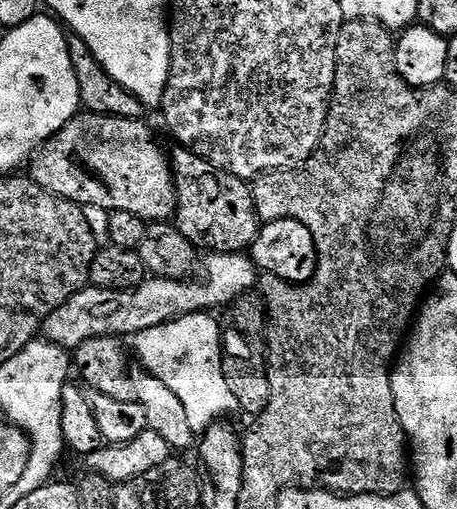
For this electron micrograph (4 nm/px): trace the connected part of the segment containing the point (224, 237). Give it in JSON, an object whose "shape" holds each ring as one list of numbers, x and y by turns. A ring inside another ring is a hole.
{"shape":[[175,148,175,153,169,154,170,168,174,170,174,189,178,192,178,208,176,224,180,235,188,239,199,251,210,253,246,253,259,236,260,222,254,206,254,190,247,182,236,175,208,163,191,149]]}

